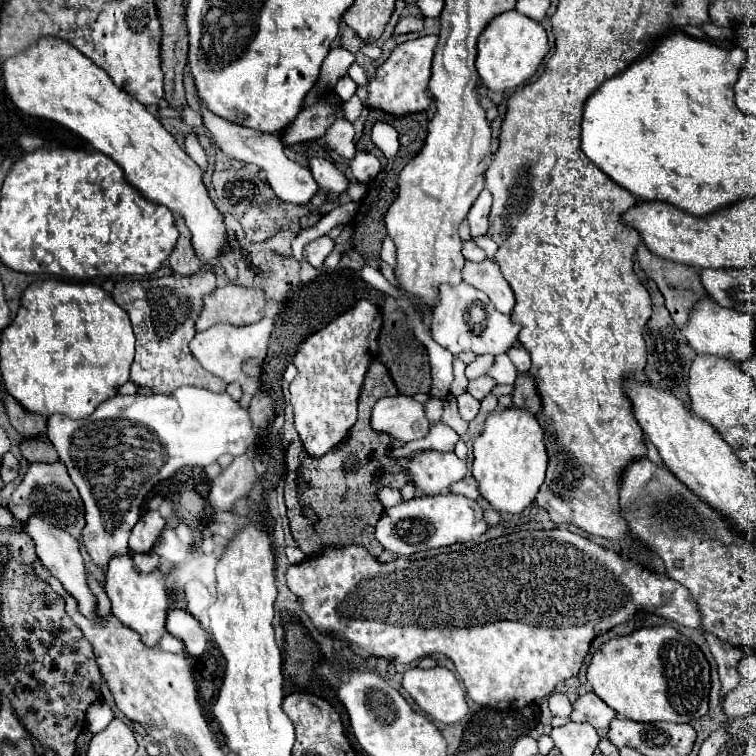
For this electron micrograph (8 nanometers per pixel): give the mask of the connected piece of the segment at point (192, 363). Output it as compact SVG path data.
M200 271L188 277L160 277L160 279L122 279L116 283L114 291L112 291L112 299L128 313L130 321L132 321L132 329L136 335L136 357L130 369L130 381L136 385L146 385L150 387L154 393L172 393L182 385L194 385L194 387L202 387L214 393L222 393L226 389L226 383L222 379L218 379L216 375L212 375L210 371L202 369L202 365L194 359L194 355L188 349L190 339L194 339L196 335L196 319L202 313L202 303L204 297L208 293L212 293L216 289L216 273L212 271Z

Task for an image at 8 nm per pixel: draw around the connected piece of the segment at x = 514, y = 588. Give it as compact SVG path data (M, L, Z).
M556 527L556 529L550 529L550 531L518 531L518 533L502 535L498 539L486 541L486 543L478 543L478 545L468 547L468 549L460 549L460 551L454 551L454 553L442 553L442 555L426 557L426 559L418 559L418 561L412 561L410 557L398 557L396 561L390 561L390 563L378 563L360 545L350 545L350 547L342 547L342 549L324 549L322 553L318 553L312 559L306 559L298 565L292 565L286 573L286 577L288 577L290 591L298 595L304 611L308 613L312 623L322 633L336 635L336 637L348 641L350 647L364 657L376 655L376 657L396 661L396 663L402 663L402 665L414 663L416 659L422 659L422 657L432 655L432 653L444 653L448 659L452 659L456 673L458 673L460 681L464 683L470 699L474 703L494 707L494 709L526 707L528 703L532 703L536 699L548 697L558 683L578 675L582 661L586 659L586 655L590 651L590 643L596 635L602 635L602 633L610 631L612 627L634 619L642 611L672 619L680 625L686 625L686 627L692 627L692 629L698 629L698 631L704 633L698 605L694 603L694 599L690 599L690 591L686 591L686 587L682 587L678 581L670 579L666 573L652 573L652 571L644 569L642 565L638 565L634 559L626 559L620 553L606 549L606 547L600 547L594 541L584 539L584 537L572 533L564 527Z

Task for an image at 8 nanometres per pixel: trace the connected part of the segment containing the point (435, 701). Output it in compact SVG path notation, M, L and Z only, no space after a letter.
M436 665L432 669L412 667L412 669L408 669L404 673L402 685L410 693L410 697L420 705L420 709L438 723L452 725L452 723L460 721L468 713L468 703L466 703L464 689L460 685L460 681L456 679L456 675L452 671L448 671L446 667L440 667L440 665Z

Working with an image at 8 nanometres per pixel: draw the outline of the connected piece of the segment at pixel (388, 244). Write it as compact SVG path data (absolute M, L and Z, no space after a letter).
M384 237L380 257L382 257L382 261L386 261L388 265L396 267L396 247L394 247L394 243L392 243L392 239L390 239L390 237Z

